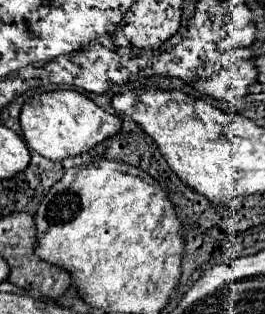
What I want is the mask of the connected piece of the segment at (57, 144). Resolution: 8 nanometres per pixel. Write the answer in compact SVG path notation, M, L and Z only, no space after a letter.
M56 89L50 93L32 95L20 113L22 137L28 149L40 153L50 161L62 161L64 157L84 153L96 143L112 137L120 129L120 117L104 111L86 95L74 89Z

